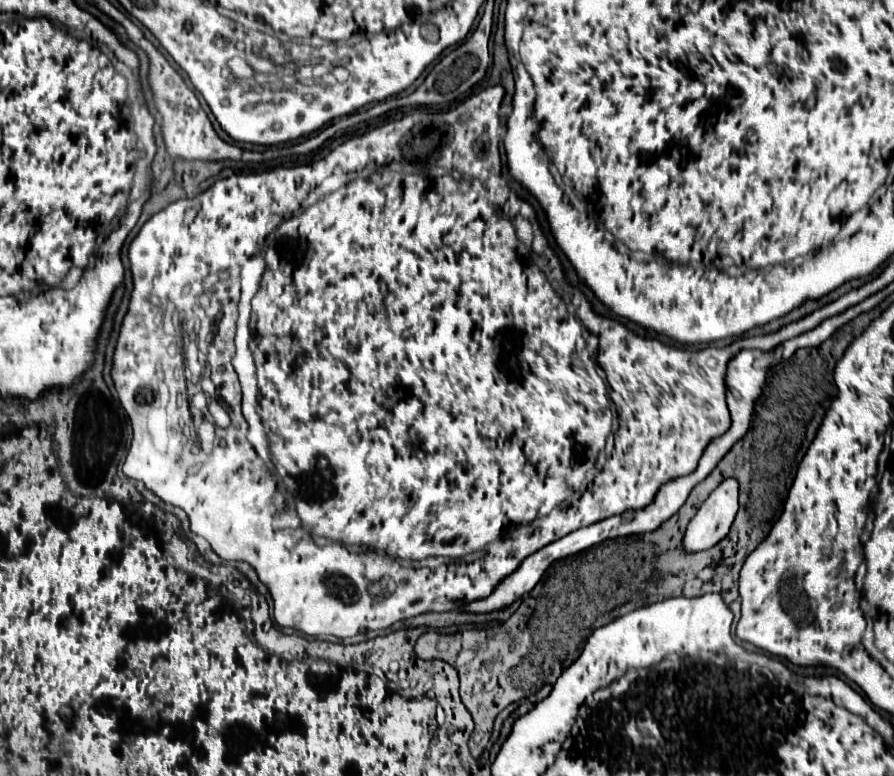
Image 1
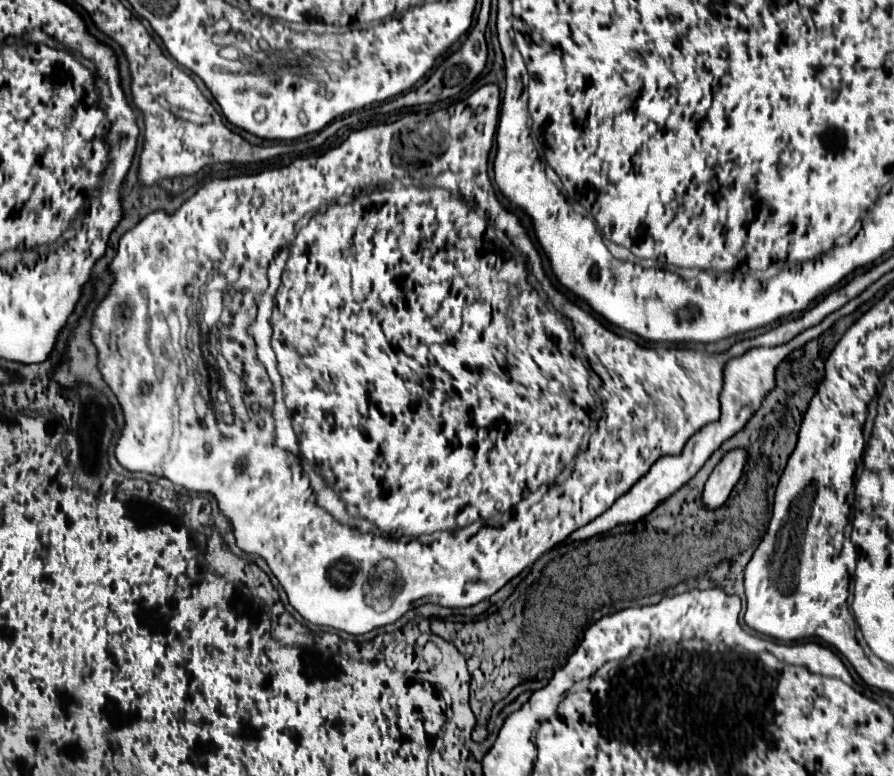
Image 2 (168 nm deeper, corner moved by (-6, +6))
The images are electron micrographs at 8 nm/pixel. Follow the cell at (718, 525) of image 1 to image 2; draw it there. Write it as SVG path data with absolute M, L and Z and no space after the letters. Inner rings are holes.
M734 448L722 456L722 460L708 476L708 482L704 484L702 500L708 508L718 508L728 500L732 488L742 476L746 458L748 458L748 452L744 448Z

